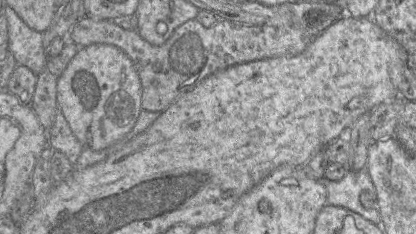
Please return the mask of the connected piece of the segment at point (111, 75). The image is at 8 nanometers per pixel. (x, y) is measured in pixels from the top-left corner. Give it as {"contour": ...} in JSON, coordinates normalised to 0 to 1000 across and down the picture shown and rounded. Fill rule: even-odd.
{"contour":[[[262,188],[195,201],[137,346],[137,440],[185,594],[207,632],[255,637],[315,560],[339,479],[339,355],[298,218]]]}

